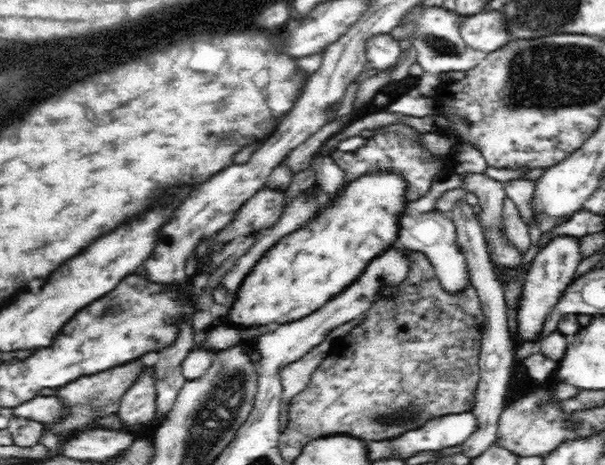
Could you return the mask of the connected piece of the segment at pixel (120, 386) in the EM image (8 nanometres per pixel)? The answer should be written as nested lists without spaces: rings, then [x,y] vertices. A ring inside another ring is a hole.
[[[134,359],[126,365],[114,367],[98,374],[82,376],[76,381],[57,388],[57,397],[60,399],[61,405],[64,406],[64,417],[44,429],[51,431],[57,437],[80,429],[80,427],[89,426],[100,418],[106,418],[106,415],[116,414],[122,396],[131,388],[133,381],[145,367],[139,359]]]

